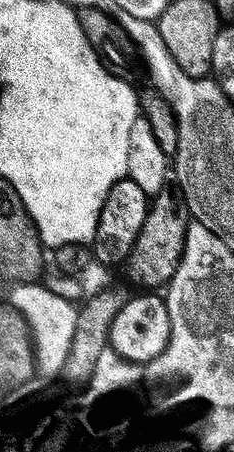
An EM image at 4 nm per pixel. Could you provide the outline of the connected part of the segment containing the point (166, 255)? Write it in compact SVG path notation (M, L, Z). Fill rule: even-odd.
M166 189L155 198L151 199L151 208L145 217L145 229L141 229L141 237L137 237L137 245L133 245L133 253L125 264L125 270L131 274L131 279L135 283L140 283L143 289L166 288L177 273L177 269L183 260L185 253L185 241L187 240L187 229L193 222L187 204L183 202L178 190Z

